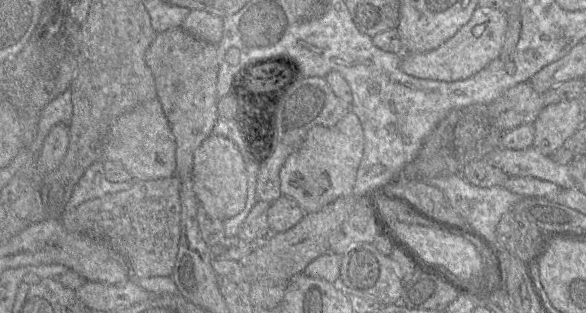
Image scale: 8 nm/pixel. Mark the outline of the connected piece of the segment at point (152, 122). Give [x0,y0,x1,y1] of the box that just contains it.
[102,98,176,181]

